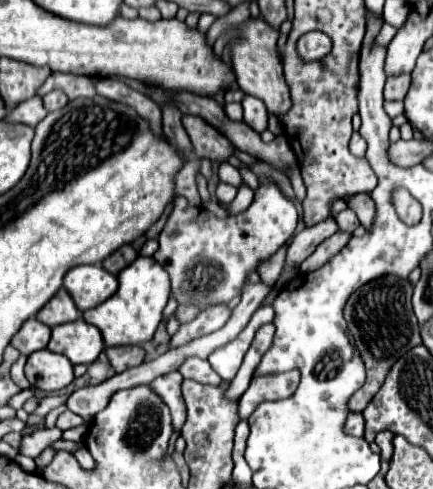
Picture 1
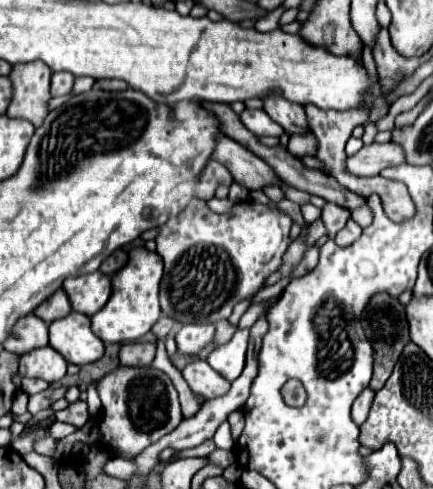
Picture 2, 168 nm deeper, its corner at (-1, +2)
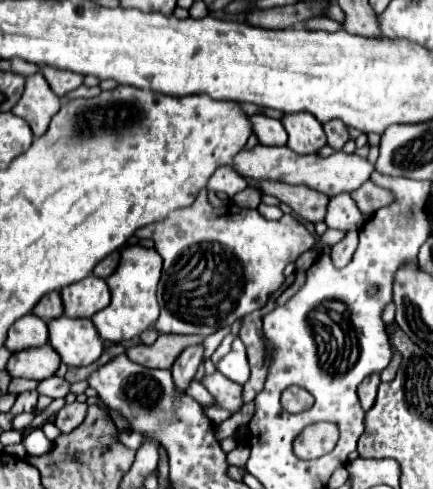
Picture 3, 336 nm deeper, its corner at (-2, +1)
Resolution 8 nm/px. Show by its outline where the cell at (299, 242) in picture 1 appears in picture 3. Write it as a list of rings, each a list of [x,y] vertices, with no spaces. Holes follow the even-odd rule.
[[[342,192],[342,194],[336,194],[330,198],[324,222],[328,228],[348,232],[348,230],[360,230],[364,224],[364,218],[362,218],[362,212],[358,210],[356,202],[350,198],[350,194]]]

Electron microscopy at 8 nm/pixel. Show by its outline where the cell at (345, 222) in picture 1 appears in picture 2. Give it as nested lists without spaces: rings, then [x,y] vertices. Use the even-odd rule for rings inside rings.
[[[349,219],[347,225],[337,233],[335,243],[337,243],[339,247],[347,247],[347,245],[351,245],[359,235],[361,235],[361,227],[359,227],[353,219]]]

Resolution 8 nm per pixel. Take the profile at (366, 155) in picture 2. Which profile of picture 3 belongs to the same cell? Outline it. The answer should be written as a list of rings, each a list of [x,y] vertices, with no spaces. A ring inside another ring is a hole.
[[[256,144],[252,150],[238,152],[234,156],[232,166],[240,176],[248,176],[256,180],[270,178],[270,180],[280,180],[286,184],[304,184],[326,196],[352,192],[354,188],[360,188],[366,180],[370,180],[370,174],[376,170],[376,166],[368,162],[368,158],[362,158],[358,154],[334,152],[332,156],[322,158],[318,154],[298,154],[290,150],[288,146],[262,146],[262,144]]]

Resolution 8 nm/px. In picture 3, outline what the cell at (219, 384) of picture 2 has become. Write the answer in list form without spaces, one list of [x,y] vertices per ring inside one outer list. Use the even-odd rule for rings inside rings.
[[[220,372],[214,374],[206,374],[202,380],[202,386],[214,396],[216,404],[220,408],[226,408],[230,412],[238,412],[242,402],[240,402],[240,384],[228,380],[226,376],[222,376]]]

